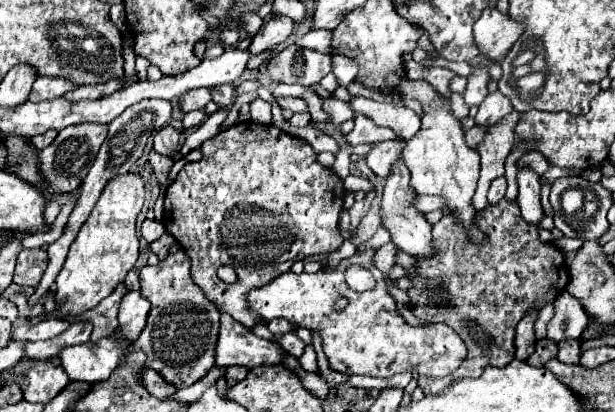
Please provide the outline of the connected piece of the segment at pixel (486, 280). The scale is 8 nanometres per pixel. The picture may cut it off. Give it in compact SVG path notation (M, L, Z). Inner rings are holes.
M503 198L495 206L487 204L477 214L477 222L483 226L483 230L491 238L487 246L479 246L479 244L467 240L465 230L455 222L455 218L443 216L433 226L433 258L419 258L417 260L417 274L419 276L409 276L413 280L413 288L407 290L407 294L411 298L409 300L411 312L423 322L445 322L463 338L463 342L469 350L465 362L455 370L455 374L441 378L441 380L433 380L433 384L419 386L425 396L441 394L441 390L451 386L453 380L481 376L485 366L499 366L499 368L507 366L515 358L513 340L515 340L517 322L533 306L541 308L547 302L551 302L553 298L557 298L569 282L565 254L553 242L541 242L539 226L525 222L521 218L521 210L515 202Z

